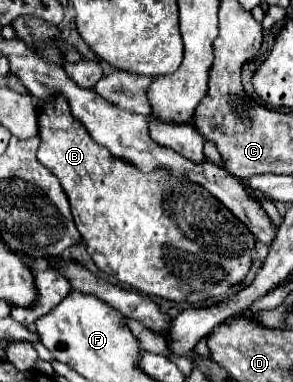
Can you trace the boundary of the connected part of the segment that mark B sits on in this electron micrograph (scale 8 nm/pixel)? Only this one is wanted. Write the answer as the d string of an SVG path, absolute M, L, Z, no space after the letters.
M63 96L43 104L39 138L37 160L61 180L75 226L99 270L115 276L119 282L131 284L143 294L187 304L217 300L227 288L245 280L253 264L255 238L251 230L241 220L233 218L233 214L229 214L229 210L225 210L225 206L221 206L221 202L217 202L207 190L201 190L201 186L185 182L183 178L173 178L167 170L141 174L135 166L113 158L113 154L97 144L85 126L71 116Z

